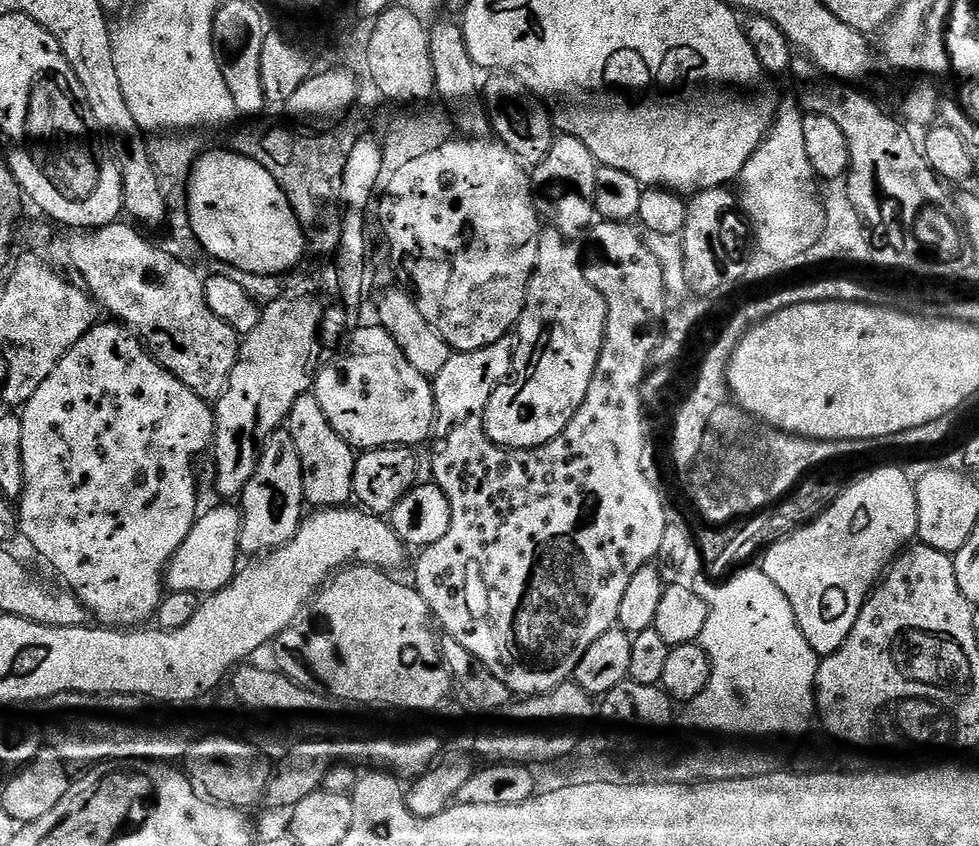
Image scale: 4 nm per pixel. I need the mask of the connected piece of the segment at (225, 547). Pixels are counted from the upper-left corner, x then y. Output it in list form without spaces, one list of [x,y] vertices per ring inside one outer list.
[[[220,502],[217,508],[209,512],[201,511],[196,517],[186,542],[178,546],[168,567],[164,570],[164,582],[168,592],[195,592],[211,594],[225,588],[238,571],[236,559],[242,556],[240,551],[240,510],[228,502]]]

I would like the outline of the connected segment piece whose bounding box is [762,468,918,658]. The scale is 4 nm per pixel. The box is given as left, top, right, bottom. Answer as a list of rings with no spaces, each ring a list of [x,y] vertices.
[[[880,468],[854,481],[845,492],[843,489],[836,501],[812,524],[804,525],[792,535],[763,549],[762,571],[774,586],[778,586],[778,590],[782,590],[782,594],[786,594],[786,602],[790,602],[794,610],[794,618],[798,618],[806,642],[810,642],[817,656],[823,658],[834,654],[834,650],[850,638],[850,630],[854,630],[854,622],[858,622],[858,614],[882,573],[917,536],[918,506],[913,481],[908,481],[907,474],[900,468]]]

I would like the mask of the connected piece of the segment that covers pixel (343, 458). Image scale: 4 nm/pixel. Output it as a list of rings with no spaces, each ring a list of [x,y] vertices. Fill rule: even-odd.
[[[315,394],[302,396],[302,402],[294,402],[286,421],[290,438],[298,450],[298,462],[302,462],[302,482],[305,501],[313,509],[339,508],[353,499],[354,466],[357,453],[340,437],[338,430],[330,426],[330,418],[322,414]]]

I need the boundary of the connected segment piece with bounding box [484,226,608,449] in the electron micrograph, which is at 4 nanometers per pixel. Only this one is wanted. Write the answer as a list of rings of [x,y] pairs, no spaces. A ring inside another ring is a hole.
[[[551,226],[545,227],[538,238],[538,262],[534,266],[532,277],[528,283],[528,293],[526,294],[524,309],[520,315],[520,323],[514,328],[514,351],[510,365],[512,373],[509,376],[507,373],[506,379],[496,387],[494,394],[488,400],[484,415],[486,434],[499,448],[541,448],[546,442],[558,438],[558,434],[562,434],[562,430],[566,430],[570,418],[574,418],[578,406],[582,406],[582,402],[586,398],[586,390],[590,390],[590,382],[594,378],[594,370],[598,366],[598,358],[602,352],[608,315],[606,314],[606,298],[602,298],[602,294],[598,290],[594,290],[586,271],[585,261],[582,259],[582,248],[580,252],[580,248],[576,244],[579,243],[575,239],[562,235],[558,229]]]

